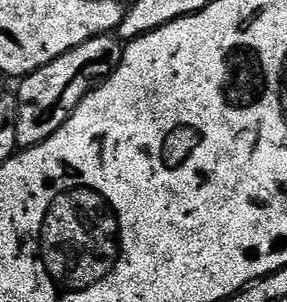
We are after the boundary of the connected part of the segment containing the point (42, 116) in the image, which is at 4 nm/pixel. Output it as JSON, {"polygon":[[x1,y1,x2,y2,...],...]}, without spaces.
{"polygon":[[114,35,88,39,88,43,80,43,80,47,60,55,60,59,52,59,52,63,21,78,19,85,22,86,16,89,18,98,16,139,19,146,39,145,44,139,52,136,85,99,92,88,92,82,95,79,109,77,118,68,123,48,123,42]]}

